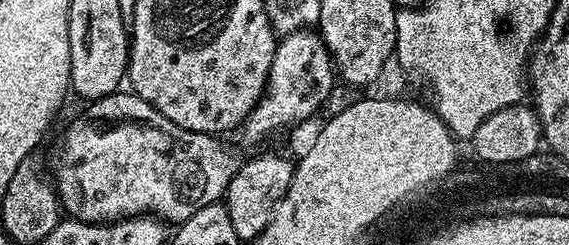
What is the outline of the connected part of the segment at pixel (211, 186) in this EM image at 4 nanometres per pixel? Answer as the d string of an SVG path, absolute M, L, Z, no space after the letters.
M117 92L105 98L89 101L85 106L88 107L85 108L84 114L78 115L69 124L68 131L65 132L64 139L61 140L60 147L56 150L54 185L56 194L60 198L63 213L68 218L76 218L80 222L116 222L119 218L135 218L138 214L146 214L155 216L168 224L181 224L194 216L199 209L205 208L207 205L219 203L223 199L224 193L228 190L230 180L236 175L238 168L242 165L241 159L236 159L235 152L230 147L223 146L220 143L221 139L217 135L187 130L178 124L174 124L174 120L166 120L166 116L162 116L162 112L158 112L158 108L154 108L149 102L139 98L137 94Z

